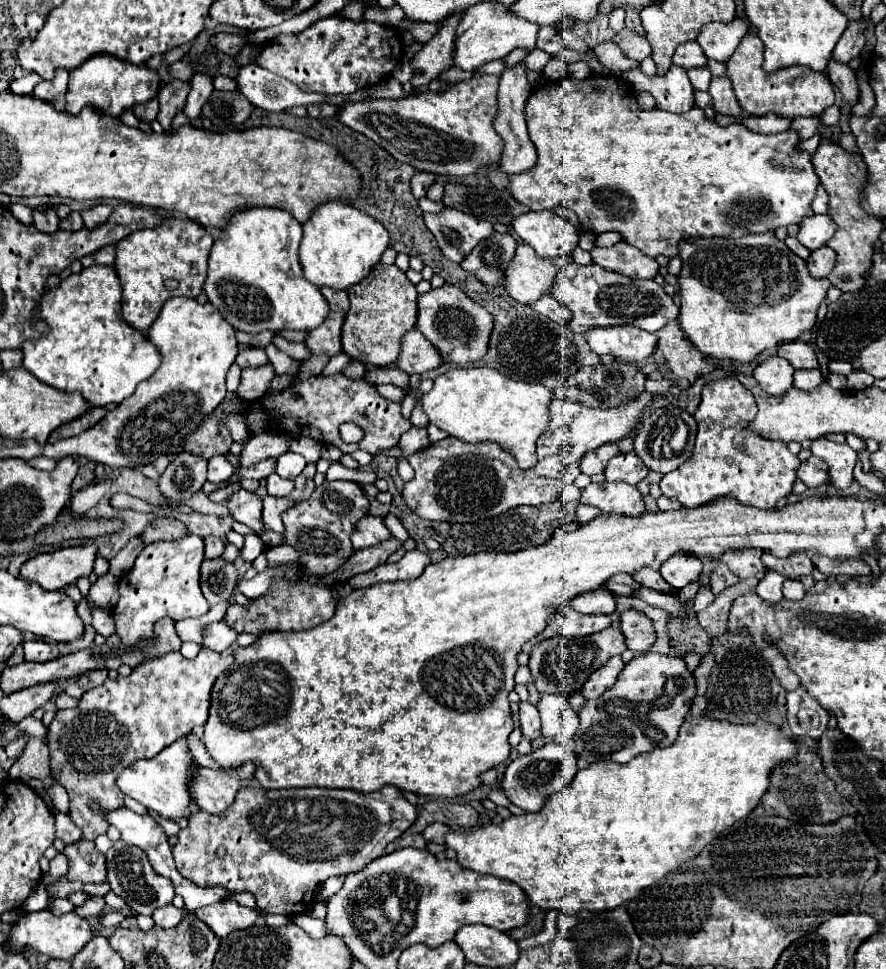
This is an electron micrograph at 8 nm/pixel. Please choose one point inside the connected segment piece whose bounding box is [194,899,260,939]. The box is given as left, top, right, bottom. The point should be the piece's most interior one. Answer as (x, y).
(225, 916)

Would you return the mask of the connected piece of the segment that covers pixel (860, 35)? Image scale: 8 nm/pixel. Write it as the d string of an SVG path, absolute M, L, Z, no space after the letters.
M852 21L844 35L840 37L836 49L834 49L834 59L838 63L844 63L848 65L852 59L860 57L864 45L866 45L866 37L864 37L864 27L866 27L866 21Z

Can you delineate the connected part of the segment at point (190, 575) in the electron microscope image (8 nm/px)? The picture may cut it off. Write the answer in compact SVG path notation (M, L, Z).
M188 535L176 541L156 541L142 549L138 559L134 561L134 567L124 577L120 577L120 599L112 609L112 617L116 621L116 633L126 647L136 647L140 641L152 639L154 637L152 627L156 625L156 621L164 617L170 617L172 621L180 621L186 617L202 617L208 613L210 605L200 591L202 559L204 559L204 543L202 543L202 537L196 537L196 535Z

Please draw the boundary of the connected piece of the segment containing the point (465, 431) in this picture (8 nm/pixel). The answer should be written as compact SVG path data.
M464 367L448 369L436 377L432 391L422 397L422 407L428 421L452 437L468 443L498 443L516 457L522 469L532 469L536 465L536 441L550 425L552 399L554 391L542 383L512 381L488 367Z

